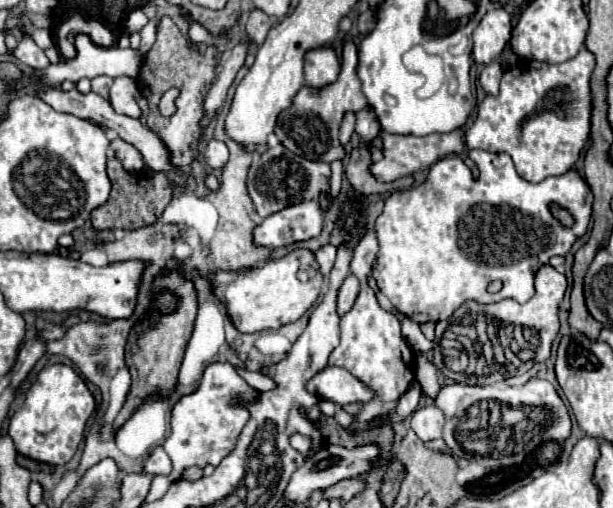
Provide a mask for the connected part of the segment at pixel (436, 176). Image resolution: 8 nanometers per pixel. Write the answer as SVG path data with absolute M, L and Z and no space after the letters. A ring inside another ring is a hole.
M474 151L474 163L480 169L478 177L472 175L458 155L438 159L422 185L392 193L376 219L380 251L372 267L372 277L392 305L416 323L444 321L468 299L494 303L512 297L518 303L526 303L534 295L534 273L552 255L566 255L574 241L586 233L591 221L593 194L578 169L546 177L540 183L528 183L518 175L512 157L506 153ZM550 201L566 207L574 215L574 227L566 229L550 215ZM494 279L500 279L504 287L498 293L488 293L486 287Z

